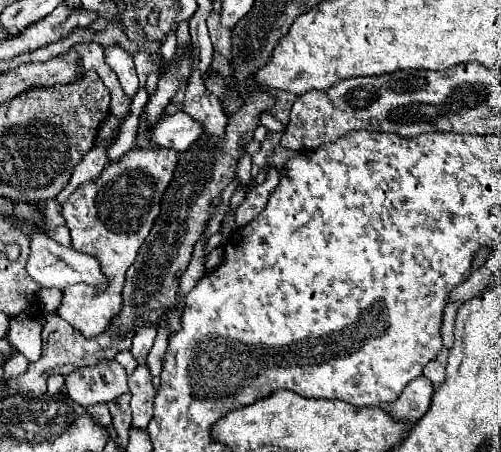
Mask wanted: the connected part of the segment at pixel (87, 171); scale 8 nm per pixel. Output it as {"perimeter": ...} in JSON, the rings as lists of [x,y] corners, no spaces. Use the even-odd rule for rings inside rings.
{"perimeter":[[[111,143],[101,145],[101,147],[93,147],[93,149],[81,159],[81,163],[79,163],[77,167],[73,167],[73,173],[71,173],[71,177],[69,177],[69,183],[67,183],[67,185],[61,189],[61,193],[55,197],[57,203],[65,203],[65,199],[75,191],[77,185],[81,185],[81,183],[97,177],[97,175],[103,171],[103,167],[107,165],[105,151],[107,151],[109,145],[111,145]]]}

